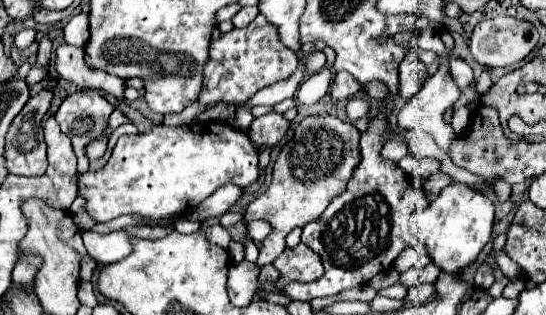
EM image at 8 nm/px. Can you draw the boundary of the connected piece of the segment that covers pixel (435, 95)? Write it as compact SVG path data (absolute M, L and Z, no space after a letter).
M429 29L422 30L417 38L417 46L421 49L439 53L439 68L437 68L437 72L433 76L427 78L427 82L423 84L423 88L413 98L409 98L407 104L401 108L401 112L399 112L399 126L407 128L407 130L429 132L433 136L433 140L439 144L439 148L445 154L449 154L449 146L451 146L451 142L455 140L457 134L451 130L451 126L447 126L443 122L443 112L457 102L461 90L455 84L455 80L451 78L451 72L449 72L449 54L447 54L445 46L441 41L440 33Z

